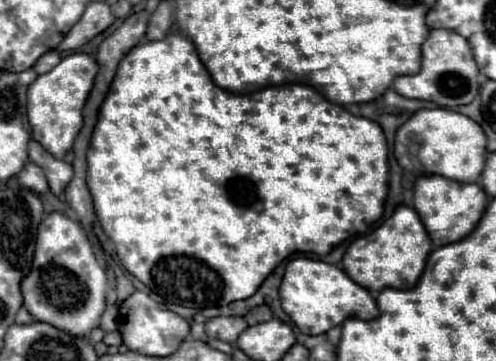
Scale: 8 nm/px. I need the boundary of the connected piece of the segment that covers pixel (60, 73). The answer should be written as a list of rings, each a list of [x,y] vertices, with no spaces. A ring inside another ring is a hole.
[[[73,53],[45,75],[39,75],[35,83],[27,89],[27,115],[33,127],[33,137],[57,159],[63,159],[65,153],[73,147],[75,137],[83,127],[83,107],[89,97],[89,91],[95,83],[99,71],[97,61],[87,53]]]

